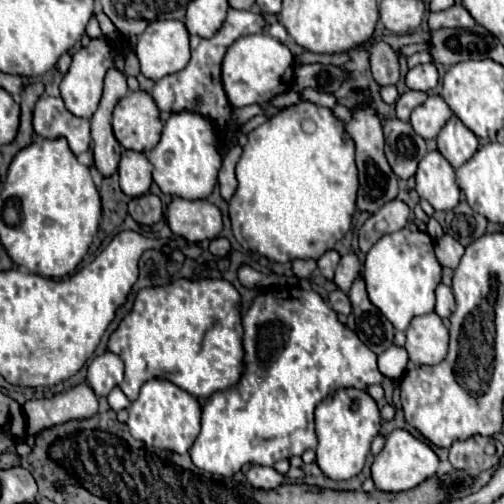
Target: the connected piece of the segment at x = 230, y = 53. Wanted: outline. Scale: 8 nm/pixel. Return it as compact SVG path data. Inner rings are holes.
M251 34L235 40L223 58L223 88L233 108L251 104L263 106L273 96L291 90L293 86L293 56L285 44L269 34Z

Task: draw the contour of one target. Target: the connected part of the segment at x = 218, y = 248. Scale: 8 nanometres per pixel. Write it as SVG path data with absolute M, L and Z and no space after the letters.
M215 238L215 240L211 240L211 244L209 244L209 252L211 252L213 256L219 256L219 258L227 256L227 254L229 254L229 248L231 248L231 244L229 244L227 238Z

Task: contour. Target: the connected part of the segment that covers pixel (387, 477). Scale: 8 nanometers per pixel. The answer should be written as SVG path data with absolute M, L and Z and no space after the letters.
M393 430L385 440L383 450L375 456L375 462L371 466L371 478L373 478L377 490L405 492L405 490L419 486L421 482L429 480L431 476L435 476L437 468L439 468L439 458L431 450L429 444L415 438L407 430Z

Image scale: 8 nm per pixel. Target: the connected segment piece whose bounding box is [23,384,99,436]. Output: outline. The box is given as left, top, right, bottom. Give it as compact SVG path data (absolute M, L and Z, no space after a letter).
M77 384L53 398L27 400L23 414L27 420L27 434L37 434L49 424L61 424L61 420L79 420L97 414L97 396L87 384Z

